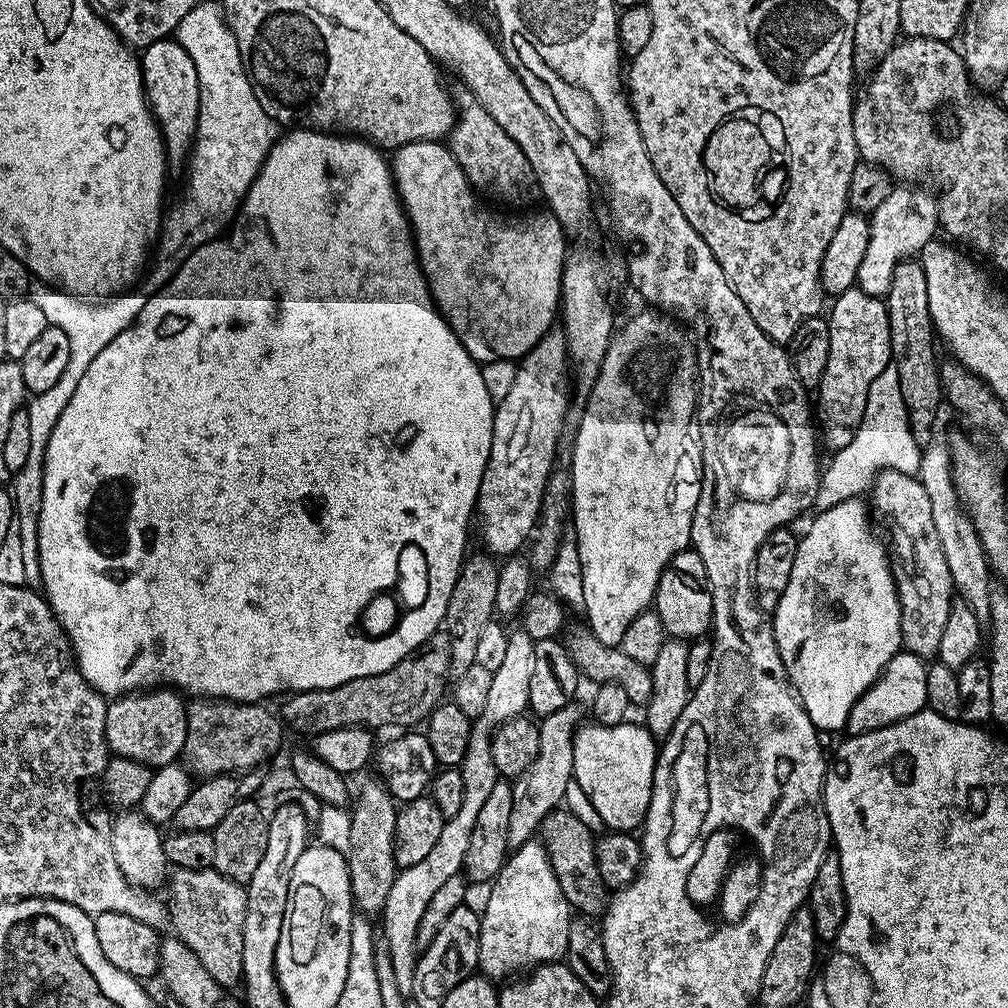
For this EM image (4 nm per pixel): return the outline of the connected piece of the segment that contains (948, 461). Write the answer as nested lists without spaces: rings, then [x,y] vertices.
[[[933,442],[921,451],[918,479],[922,490],[926,490],[926,498],[930,498],[934,530],[938,533],[938,542],[942,542],[942,554],[946,554],[946,566],[950,566],[950,578],[955,595],[972,607],[980,621],[987,621],[992,610],[993,598],[993,593],[988,592],[988,574],[990,576],[988,556],[984,553],[976,528],[968,517],[968,512],[956,489],[952,477],[952,454],[947,443]]]

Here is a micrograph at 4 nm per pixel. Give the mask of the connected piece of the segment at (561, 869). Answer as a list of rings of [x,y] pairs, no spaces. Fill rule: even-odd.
[[[555,810],[544,818],[538,829],[539,839],[552,857],[552,869],[562,886],[566,902],[584,918],[603,917],[610,899],[609,889],[604,886],[604,879],[598,870],[596,861],[597,837],[572,812]]]

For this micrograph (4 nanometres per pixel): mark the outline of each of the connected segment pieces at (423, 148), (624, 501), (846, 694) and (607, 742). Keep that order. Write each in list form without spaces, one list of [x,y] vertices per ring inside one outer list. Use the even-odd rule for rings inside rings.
[[[423,140],[422,142],[410,142],[401,148],[395,149],[391,157],[390,167],[392,179],[396,182],[396,193],[400,196],[400,202],[404,205],[404,212],[408,216],[408,222],[412,226],[412,235],[416,242],[416,255],[420,257],[420,269],[424,272],[424,277],[428,279],[428,287],[431,291],[436,307],[439,308],[444,321],[452,327],[454,334],[462,342],[462,346],[481,365],[489,364],[491,360],[515,360],[525,356],[541,338],[545,336],[553,327],[552,319],[557,319],[558,309],[562,304],[560,295],[560,279],[564,273],[564,262],[566,251],[564,252],[564,239],[566,233],[556,217],[551,214],[544,216],[524,216],[521,220],[516,220],[511,224],[504,216],[499,216],[496,212],[491,212],[488,208],[483,208],[481,197],[477,195],[471,184],[468,183],[466,174],[462,166],[454,158],[454,154],[443,143],[434,140]]]
[[[644,310],[632,316],[624,325],[617,327],[612,333],[612,341],[606,350],[606,358],[602,358],[602,370],[598,370],[598,378],[590,390],[588,399],[583,401],[584,413],[580,416],[580,429],[576,432],[576,441],[572,444],[572,494],[570,497],[570,524],[576,527],[574,537],[581,555],[582,589],[585,594],[585,610],[588,618],[586,626],[602,642],[611,648],[619,646],[630,622],[643,612],[653,607],[656,599],[656,587],[662,578],[665,568],[679,552],[685,551],[692,543],[692,519],[700,497],[700,481],[702,464],[698,459],[697,449],[688,441],[688,431],[693,431],[696,414],[696,397],[698,395],[698,377],[696,374],[696,349],[689,333],[671,315],[659,310]]]
[[[863,499],[843,500],[838,506],[819,513],[816,521],[799,537],[790,582],[771,617],[778,654],[788,673],[788,682],[808,712],[810,722],[821,733],[841,731],[851,707],[879,678],[880,672],[901,651],[900,599],[892,576],[885,545],[868,525],[870,512]]]
[[[588,722],[576,729],[573,738],[575,787],[584,791],[597,818],[613,832],[635,833],[643,825],[652,797],[658,740],[647,727],[632,723],[606,726]]]

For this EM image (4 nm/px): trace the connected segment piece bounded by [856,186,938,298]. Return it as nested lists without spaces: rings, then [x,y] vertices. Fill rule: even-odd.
[[[896,186],[892,193],[870,214],[870,240],[866,242],[866,254],[858,266],[856,284],[861,291],[871,296],[887,297],[890,278],[894,278],[894,266],[903,260],[913,259],[938,232],[938,200],[927,196],[916,186]]]

